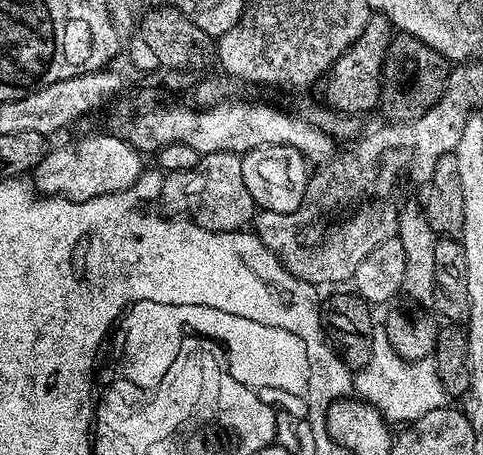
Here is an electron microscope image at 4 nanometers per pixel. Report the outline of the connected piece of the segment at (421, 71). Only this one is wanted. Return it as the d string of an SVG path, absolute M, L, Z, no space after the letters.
M406 34L392 35L383 63L378 107L383 108L388 121L415 120L422 112L433 107L443 95L443 86L447 83L448 75L448 61L441 54L437 54L433 46L425 46L425 42Z

